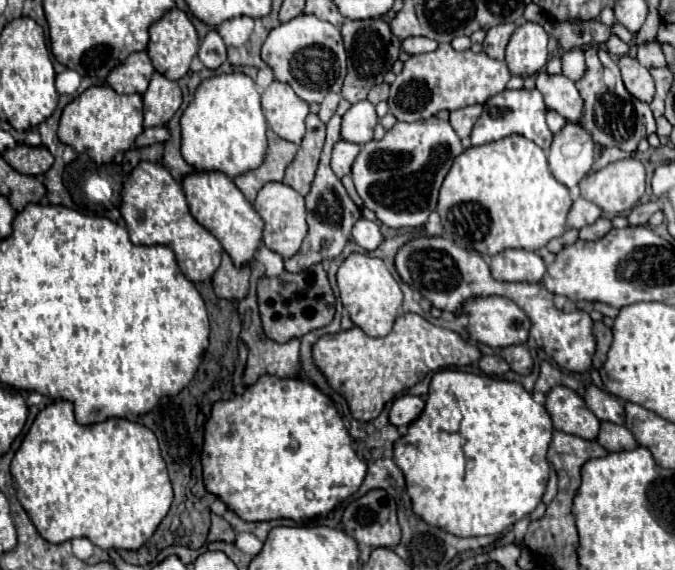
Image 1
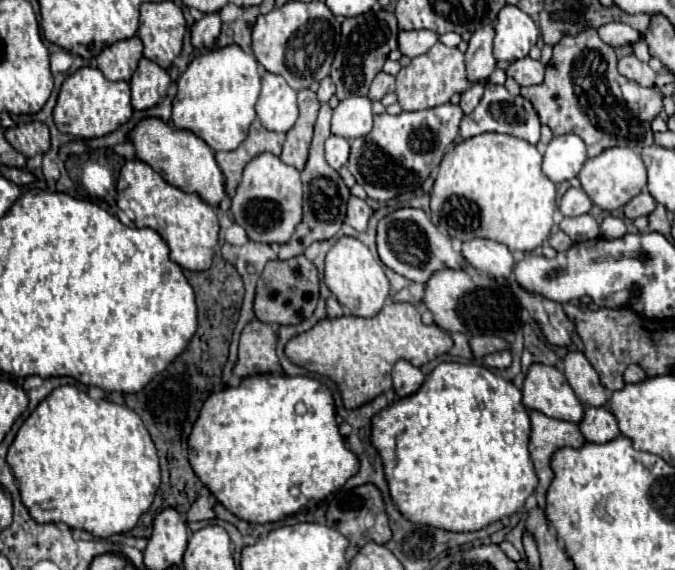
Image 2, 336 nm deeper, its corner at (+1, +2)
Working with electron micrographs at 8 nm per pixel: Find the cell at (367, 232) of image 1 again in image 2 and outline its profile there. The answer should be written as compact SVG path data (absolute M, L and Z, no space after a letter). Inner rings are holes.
M352 196L348 200L348 216L346 216L346 224L350 224L352 228L356 228L358 232L364 232L368 226L368 218L372 216L372 210L368 208L368 204L356 196Z

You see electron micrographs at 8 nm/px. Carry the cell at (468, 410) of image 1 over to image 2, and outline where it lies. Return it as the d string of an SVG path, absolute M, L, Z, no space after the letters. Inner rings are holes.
M442 362L438 364L432 374L428 376L426 384L412 396L402 398L398 402L394 402L392 406L388 406L386 410L380 410L374 418L372 418L372 444L374 448L380 452L382 464L384 464L384 474L388 480L388 486L392 482L392 500L398 506L398 510L416 524L426 524L426 526L436 526L442 530L452 530L452 532L476 532L486 528L492 522L498 522L504 516L512 516L514 512L518 512L526 498L530 494L534 494L536 486L538 486L538 478L528 454L528 442L530 442L530 414L522 404L522 392L508 380L504 380L502 376L490 372L484 366L476 366L476 364L460 364L460 362Z

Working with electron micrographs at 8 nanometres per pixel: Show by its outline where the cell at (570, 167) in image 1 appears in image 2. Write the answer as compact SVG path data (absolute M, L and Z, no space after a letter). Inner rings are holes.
M564 134L558 138L552 138L544 152L544 164L542 172L556 184L572 180L578 176L580 168L588 160L584 140L576 134Z

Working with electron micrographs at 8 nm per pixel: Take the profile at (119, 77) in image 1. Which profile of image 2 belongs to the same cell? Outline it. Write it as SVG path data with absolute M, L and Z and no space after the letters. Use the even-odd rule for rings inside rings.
M138 36L120 40L112 46L108 46L98 58L98 70L104 74L104 78L116 82L124 80L128 82L142 58L142 42Z

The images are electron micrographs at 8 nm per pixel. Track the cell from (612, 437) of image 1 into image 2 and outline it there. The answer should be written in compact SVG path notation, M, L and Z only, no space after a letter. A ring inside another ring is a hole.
M586 408L584 418L580 422L580 430L588 442L604 444L620 436L618 422L612 412L606 408Z

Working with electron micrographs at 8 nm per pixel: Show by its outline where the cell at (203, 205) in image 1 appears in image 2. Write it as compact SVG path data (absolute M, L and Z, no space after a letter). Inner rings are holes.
M148 118L132 130L130 140L136 148L136 158L150 164L168 184L176 186L178 190L198 194L210 206L220 206L220 202L226 198L224 174L220 174L220 166L216 166L214 150L192 132L176 130L172 124L158 118Z

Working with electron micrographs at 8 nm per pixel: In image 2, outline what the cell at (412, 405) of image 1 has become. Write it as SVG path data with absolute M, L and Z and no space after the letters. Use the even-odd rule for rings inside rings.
M398 360L394 364L394 370L392 370L392 382L394 382L396 396L406 398L406 396L414 394L422 386L424 374L418 368L414 368L410 362Z

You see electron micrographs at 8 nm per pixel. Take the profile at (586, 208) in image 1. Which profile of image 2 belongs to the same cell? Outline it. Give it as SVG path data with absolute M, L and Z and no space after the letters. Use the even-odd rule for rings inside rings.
M570 188L560 200L560 212L564 216L582 216L592 208L592 200L586 196L582 188Z

